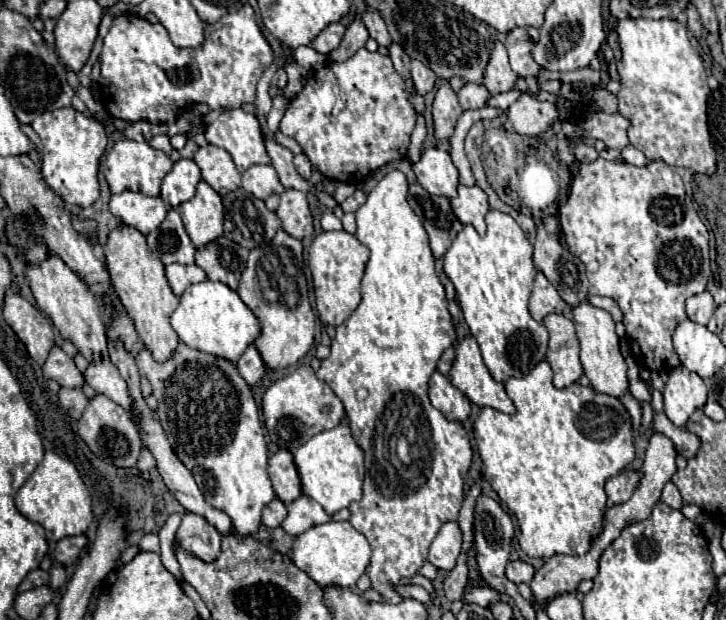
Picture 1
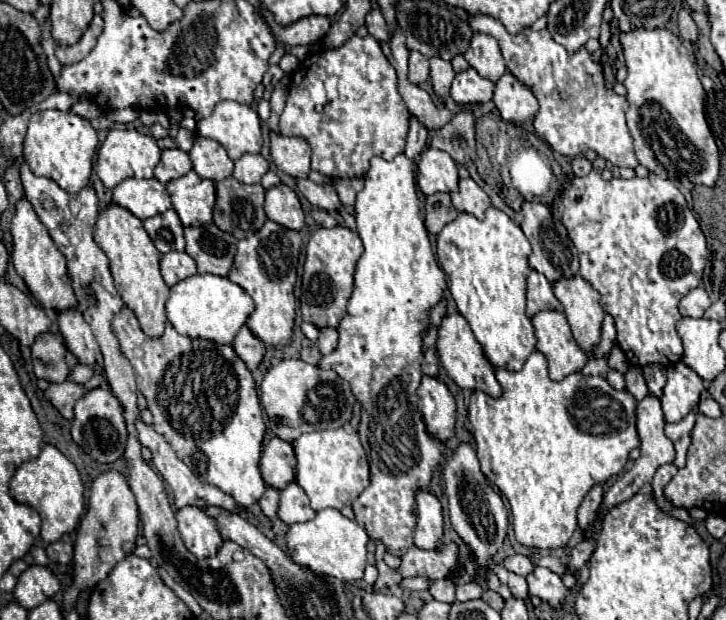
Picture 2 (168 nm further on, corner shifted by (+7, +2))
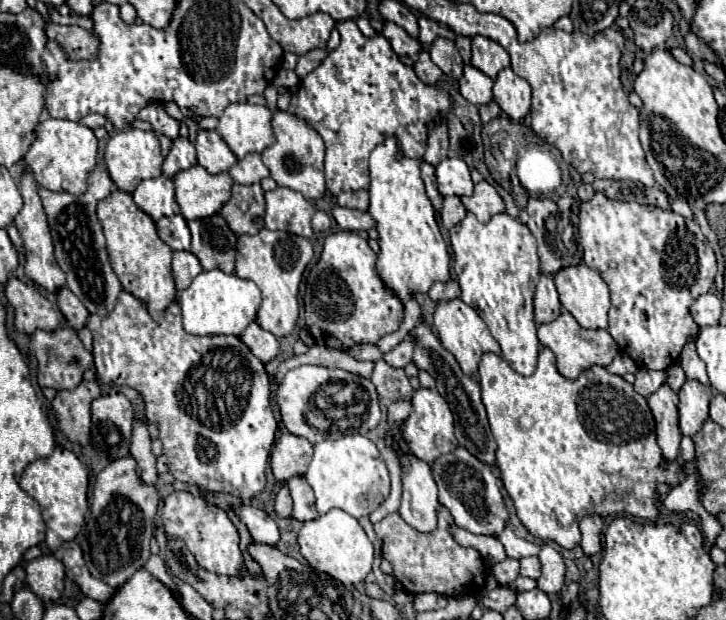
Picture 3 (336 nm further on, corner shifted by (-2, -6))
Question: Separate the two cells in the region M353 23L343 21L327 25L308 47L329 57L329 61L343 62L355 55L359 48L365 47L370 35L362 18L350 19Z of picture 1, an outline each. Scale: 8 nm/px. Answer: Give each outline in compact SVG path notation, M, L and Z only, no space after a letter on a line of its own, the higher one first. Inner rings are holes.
M356 16L350 19L353 23L347 23L341 44L329 53L329 61L343 62L355 55L359 48L365 47L370 35L363 24L362 18Z
M340 21L327 25L308 47L315 49L319 53L329 57L329 53L339 47L343 34L346 31L347 23Z

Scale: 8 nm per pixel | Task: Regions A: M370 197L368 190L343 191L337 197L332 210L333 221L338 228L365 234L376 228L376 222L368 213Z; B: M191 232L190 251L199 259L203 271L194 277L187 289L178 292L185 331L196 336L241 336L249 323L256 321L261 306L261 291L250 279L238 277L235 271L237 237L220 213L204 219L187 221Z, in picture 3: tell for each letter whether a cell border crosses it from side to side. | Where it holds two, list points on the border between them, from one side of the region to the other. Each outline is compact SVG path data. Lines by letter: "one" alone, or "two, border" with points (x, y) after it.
A: two, border (336, 204), (352, 208), (367, 211)
B: two, border (204, 270), (220, 268), (224, 272), (233, 273)

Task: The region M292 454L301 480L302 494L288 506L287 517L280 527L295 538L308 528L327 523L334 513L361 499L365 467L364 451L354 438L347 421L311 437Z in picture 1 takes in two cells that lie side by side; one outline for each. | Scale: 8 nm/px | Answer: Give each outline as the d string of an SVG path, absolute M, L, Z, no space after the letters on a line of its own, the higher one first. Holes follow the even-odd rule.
M341 422L335 428L318 433L292 454L301 480L302 494L317 501L327 515L333 516L361 499L365 476L364 451L354 438L349 422Z
M301 494L288 506L288 513L281 526L287 534L295 538L296 535L307 531L308 528L315 527L331 520L331 516L325 513L325 510L317 501Z

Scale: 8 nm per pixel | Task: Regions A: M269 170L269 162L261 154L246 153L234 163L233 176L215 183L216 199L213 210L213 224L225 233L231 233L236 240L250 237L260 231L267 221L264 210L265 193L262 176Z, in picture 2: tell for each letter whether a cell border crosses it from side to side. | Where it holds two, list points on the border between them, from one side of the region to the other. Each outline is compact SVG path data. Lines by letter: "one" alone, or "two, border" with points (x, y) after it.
A: two, border (233, 175), (237, 180), (245, 184), (260, 184)

